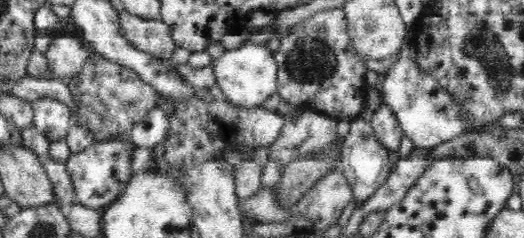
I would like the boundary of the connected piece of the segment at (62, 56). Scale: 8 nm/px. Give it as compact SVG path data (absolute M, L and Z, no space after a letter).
M56 32L45 53L49 70L56 77L70 80L80 74L88 57L94 52L82 39Z

